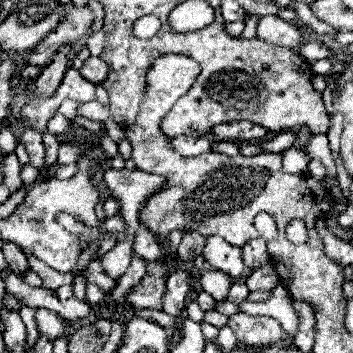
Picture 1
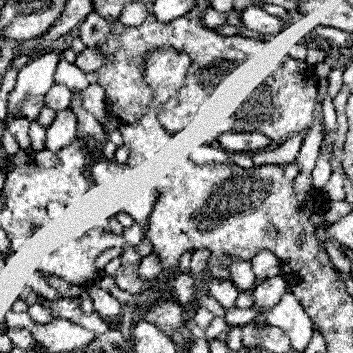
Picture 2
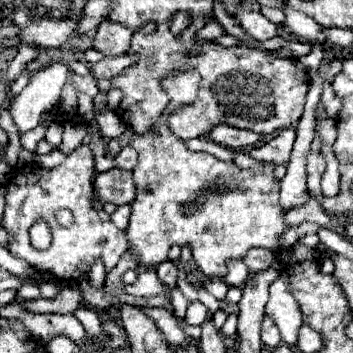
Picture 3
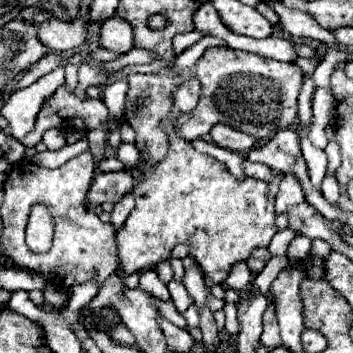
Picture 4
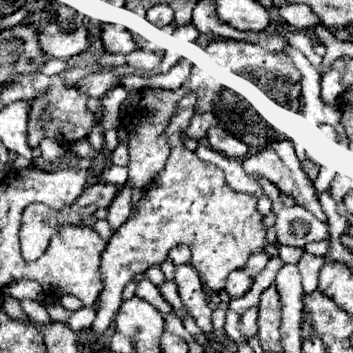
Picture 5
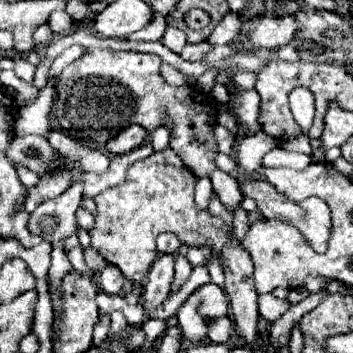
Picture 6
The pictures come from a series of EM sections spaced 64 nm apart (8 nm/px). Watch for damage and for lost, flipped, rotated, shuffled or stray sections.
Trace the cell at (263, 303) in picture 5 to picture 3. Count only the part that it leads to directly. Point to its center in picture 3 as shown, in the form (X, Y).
(270, 335)

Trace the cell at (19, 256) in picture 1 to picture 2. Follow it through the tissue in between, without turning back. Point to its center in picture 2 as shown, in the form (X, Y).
(0, 239)

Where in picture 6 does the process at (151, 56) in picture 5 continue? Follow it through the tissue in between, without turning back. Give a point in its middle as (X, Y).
(194, 52)

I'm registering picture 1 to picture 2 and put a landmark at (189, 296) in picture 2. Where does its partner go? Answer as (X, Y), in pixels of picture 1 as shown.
(180, 287)

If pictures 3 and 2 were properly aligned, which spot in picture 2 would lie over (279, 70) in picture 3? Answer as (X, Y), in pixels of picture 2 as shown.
(285, 75)

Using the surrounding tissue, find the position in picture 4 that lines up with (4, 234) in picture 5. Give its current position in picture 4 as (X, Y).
(7, 229)

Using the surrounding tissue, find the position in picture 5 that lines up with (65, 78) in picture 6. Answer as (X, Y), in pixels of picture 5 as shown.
(292, 70)

